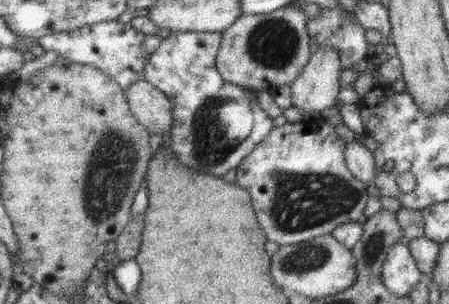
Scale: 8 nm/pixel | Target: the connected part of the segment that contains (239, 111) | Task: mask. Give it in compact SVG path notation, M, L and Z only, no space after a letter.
M170 32L168 36L162 38L157 48L150 54L147 55L145 61L145 71L143 74L143 79L149 82L154 88L157 88L163 95L169 99L171 102L171 118L173 120L170 126L170 149L176 154L176 157L189 168L193 170L198 170L207 174L217 175L221 177L230 168L236 168L236 166L243 160L244 156L247 156L248 152L251 152L252 148L255 148L256 144L259 144L268 134L269 131L274 127L272 123L272 118L260 107L257 91L253 89L245 89L235 84L229 84L221 79L219 71L216 69L216 54L218 53L218 48L221 42L220 32Z

